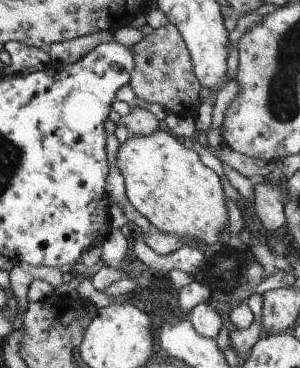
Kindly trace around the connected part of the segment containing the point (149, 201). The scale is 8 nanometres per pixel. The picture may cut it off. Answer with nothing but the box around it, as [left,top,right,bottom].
[115,127,228,260]

